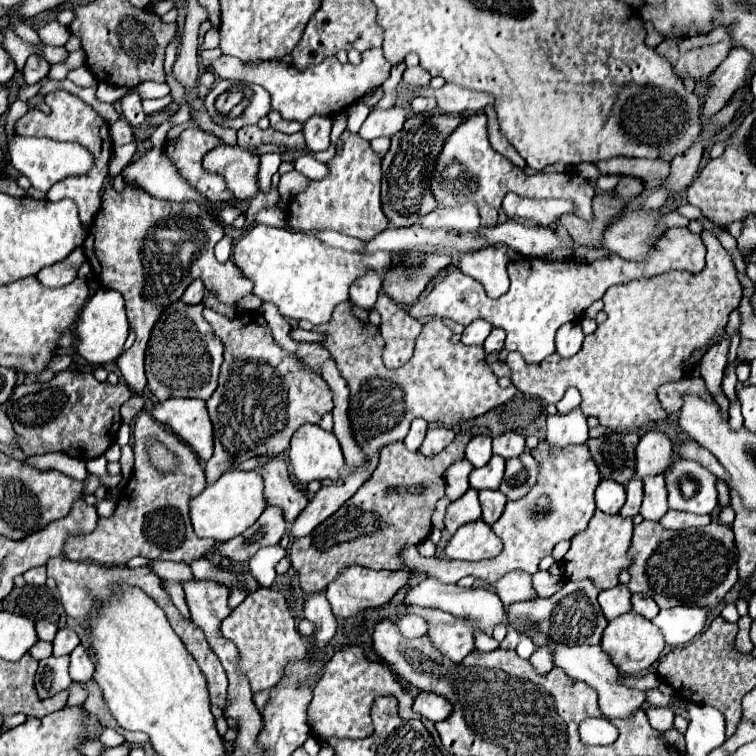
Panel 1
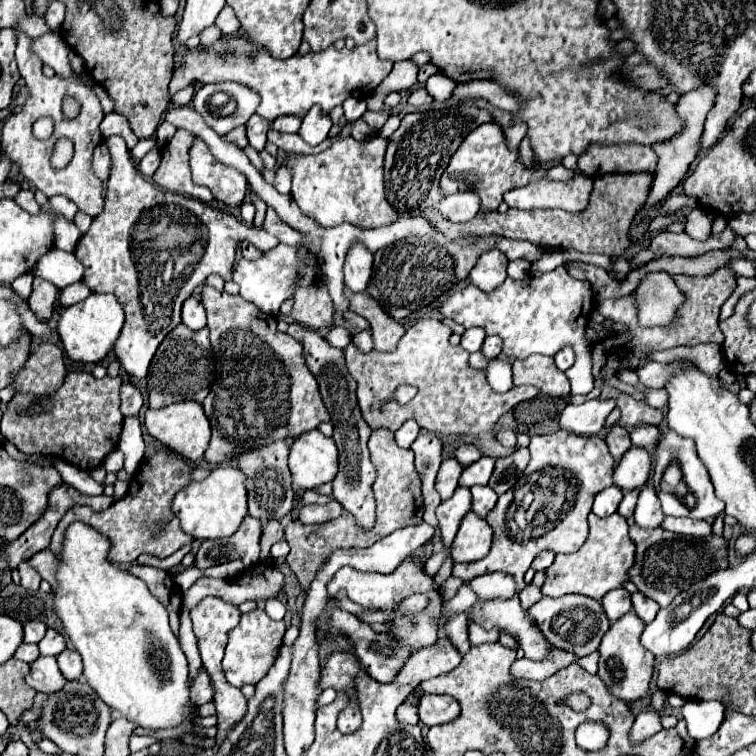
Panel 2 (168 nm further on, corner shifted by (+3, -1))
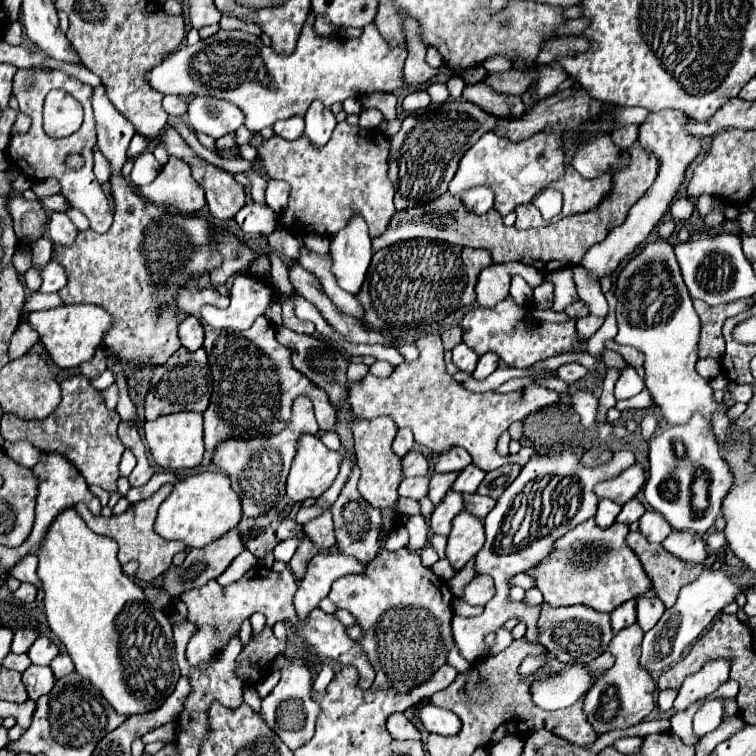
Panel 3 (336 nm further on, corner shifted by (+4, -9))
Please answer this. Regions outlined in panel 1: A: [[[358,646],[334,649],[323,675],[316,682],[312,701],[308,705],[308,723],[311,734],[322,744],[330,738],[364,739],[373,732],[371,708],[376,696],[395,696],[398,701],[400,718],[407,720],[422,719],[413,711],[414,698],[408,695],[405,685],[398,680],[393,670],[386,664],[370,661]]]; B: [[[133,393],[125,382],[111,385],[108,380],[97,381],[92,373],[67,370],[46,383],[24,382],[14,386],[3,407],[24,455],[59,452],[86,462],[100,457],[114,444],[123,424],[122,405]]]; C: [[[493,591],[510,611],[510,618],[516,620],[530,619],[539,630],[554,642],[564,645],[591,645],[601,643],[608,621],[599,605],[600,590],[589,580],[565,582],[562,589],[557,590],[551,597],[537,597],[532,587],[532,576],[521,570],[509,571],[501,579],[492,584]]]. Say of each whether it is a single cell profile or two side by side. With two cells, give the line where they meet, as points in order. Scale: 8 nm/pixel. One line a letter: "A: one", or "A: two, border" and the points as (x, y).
A: one
B: one
C: two, border (536, 597), (533, 596), (528, 600), (516, 601), (507, 606)

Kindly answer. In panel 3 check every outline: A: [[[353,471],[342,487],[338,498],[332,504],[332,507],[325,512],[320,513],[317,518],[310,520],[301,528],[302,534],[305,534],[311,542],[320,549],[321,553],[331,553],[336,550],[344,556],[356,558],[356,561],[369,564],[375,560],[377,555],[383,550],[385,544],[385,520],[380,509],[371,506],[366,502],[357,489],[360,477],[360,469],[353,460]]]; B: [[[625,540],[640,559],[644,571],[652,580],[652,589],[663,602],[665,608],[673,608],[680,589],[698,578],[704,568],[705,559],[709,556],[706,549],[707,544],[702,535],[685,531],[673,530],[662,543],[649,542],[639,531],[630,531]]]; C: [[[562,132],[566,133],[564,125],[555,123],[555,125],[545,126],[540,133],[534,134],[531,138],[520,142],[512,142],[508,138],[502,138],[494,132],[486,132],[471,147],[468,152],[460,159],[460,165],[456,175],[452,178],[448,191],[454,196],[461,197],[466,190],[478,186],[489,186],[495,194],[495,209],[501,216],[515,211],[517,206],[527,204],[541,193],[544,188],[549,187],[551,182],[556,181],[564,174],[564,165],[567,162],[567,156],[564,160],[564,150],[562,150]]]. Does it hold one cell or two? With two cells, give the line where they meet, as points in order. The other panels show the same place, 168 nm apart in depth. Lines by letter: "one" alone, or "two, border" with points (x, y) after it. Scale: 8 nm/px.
A: two, border (328, 511), (331, 513), (336, 549)
B: two, border (662, 543), (661, 545), (669, 553), (679, 559), (689, 563), (701, 562), (703, 564)
C: one

